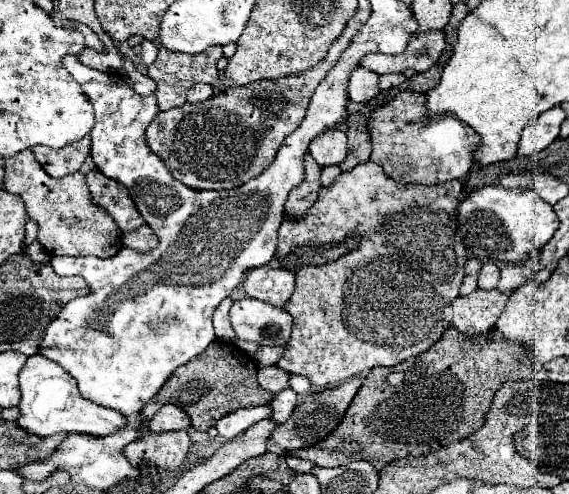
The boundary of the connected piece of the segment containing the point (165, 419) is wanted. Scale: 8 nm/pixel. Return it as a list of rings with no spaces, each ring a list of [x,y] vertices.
[[[168,403],[164,405],[148,423],[150,431],[152,433],[164,433],[164,431],[180,431],[180,429],[188,429],[192,423],[190,423],[190,417],[186,415],[184,409]]]

